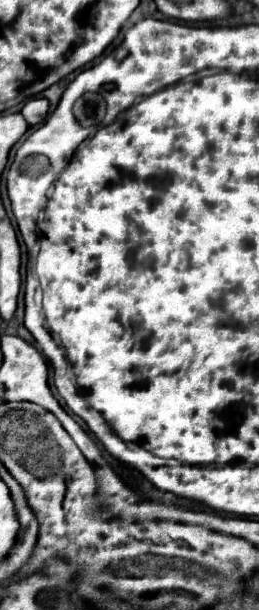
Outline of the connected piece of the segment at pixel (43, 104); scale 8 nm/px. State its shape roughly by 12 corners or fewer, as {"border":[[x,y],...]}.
{"border":[[44,97],[30,99],[22,115],[30,125],[48,117],[50,103]]}

